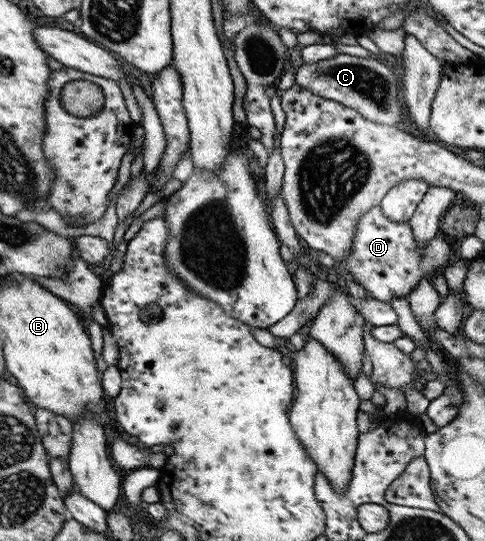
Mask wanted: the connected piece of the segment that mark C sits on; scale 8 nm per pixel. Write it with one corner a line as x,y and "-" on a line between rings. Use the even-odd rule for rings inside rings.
338,54
320,62
303,63
298,66
293,76
298,87
307,89
321,98
342,103
358,111
366,120
394,127
403,118
403,105
398,96
398,80
384,64
381,64
379,57
372,60

